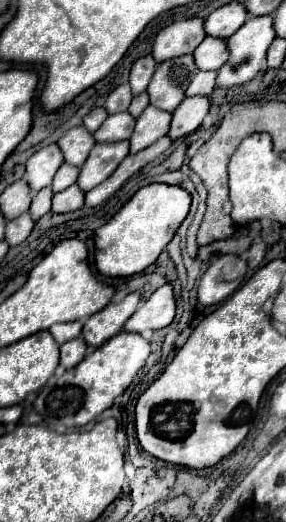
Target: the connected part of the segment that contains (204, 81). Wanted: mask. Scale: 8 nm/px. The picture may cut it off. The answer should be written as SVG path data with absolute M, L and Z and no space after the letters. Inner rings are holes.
M198 71L196 77L190 81L186 95L210 95L216 87L216 71Z

